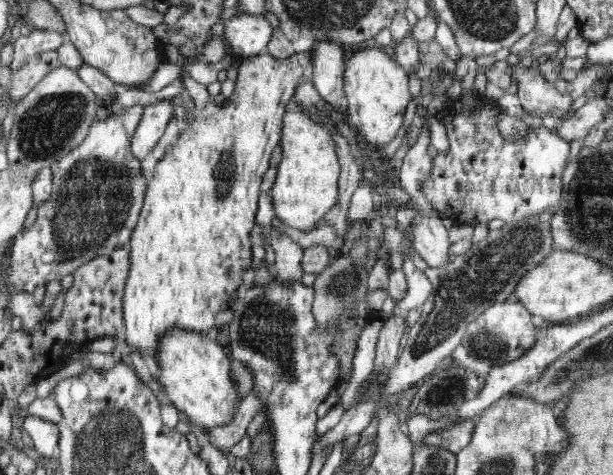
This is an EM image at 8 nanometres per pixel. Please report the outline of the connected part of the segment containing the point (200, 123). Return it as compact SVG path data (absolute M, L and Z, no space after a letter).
M311 50L295 52L287 59L276 59L266 51L263 53L248 56L242 59L242 65L238 69L237 80L235 81L235 89L229 97L226 97L223 106L214 104L214 89L198 83L188 76L183 77L184 86L191 94L194 100L194 117L188 123L186 129L180 132L178 141L167 148L163 158L158 161L154 167L154 174L150 181L147 182L145 198L143 206L137 221L136 227L131 233L130 244L130 269L127 277L127 282L123 291L123 320L126 326L126 344L134 351L140 351L142 357L154 360L155 348L159 347L159 336L164 332L168 332L170 327L189 328L190 331L198 332L202 335L213 336L217 330L216 315L220 311L229 309L231 296L234 291L242 285L244 281L244 273L250 269L252 265L252 238L250 231L255 225L255 217L258 209L260 183L264 173L270 168L270 155L278 145L281 139L282 131L282 115L287 111L286 105L293 99L295 88L298 86L298 78L300 75L309 76L313 71L312 64L313 52Z

